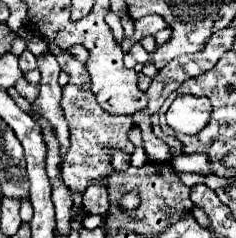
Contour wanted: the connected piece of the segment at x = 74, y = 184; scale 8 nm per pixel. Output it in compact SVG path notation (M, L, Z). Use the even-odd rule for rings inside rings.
M54 43L48 45L50 53L56 57L60 63L62 71L70 75L68 85L62 89L62 109L70 127L70 149L68 155L64 157L64 167L62 167L62 179L68 189L72 191L84 191L90 181L100 181L106 183L104 177L112 171L110 165L110 155L104 153L106 147L120 147L124 153L134 153L134 145L128 139L128 131L132 129L132 117L130 115L106 115L106 125L104 125L104 109L98 105L92 89L90 89L90 75L84 63L80 63L70 51L62 51Z

